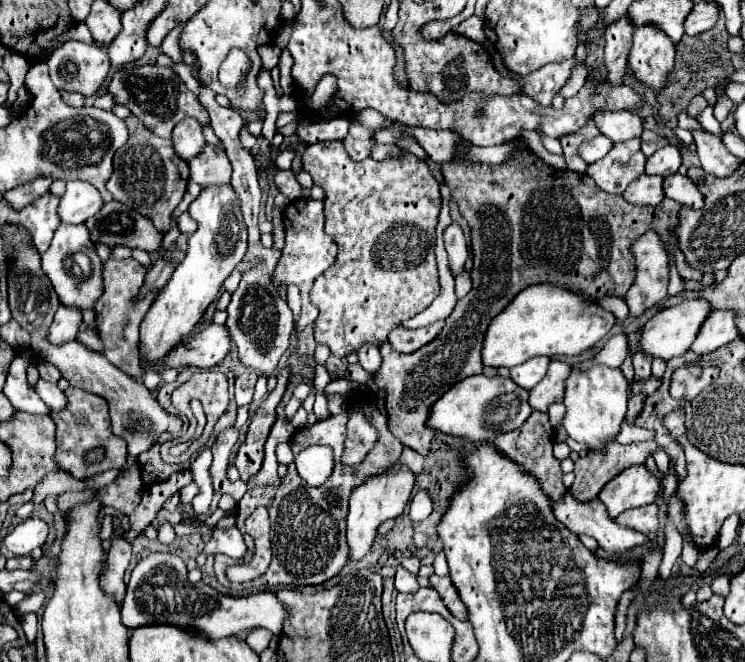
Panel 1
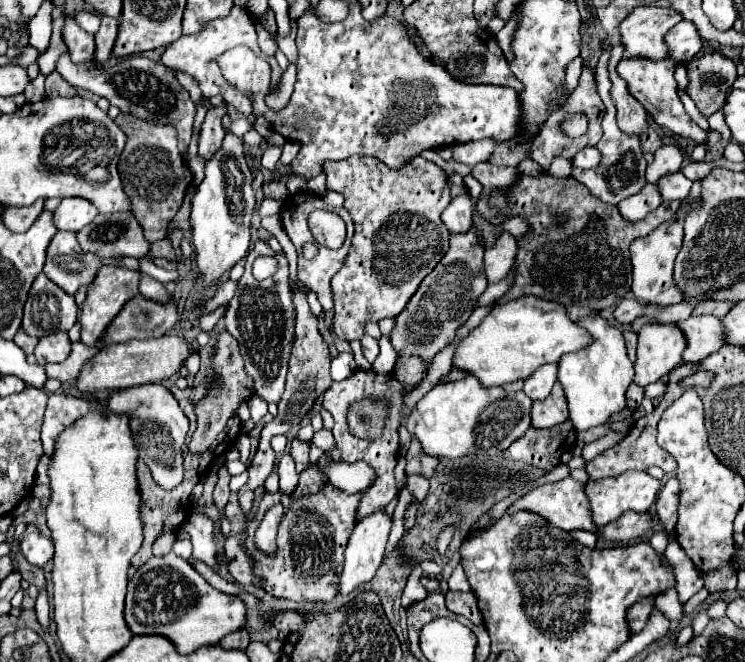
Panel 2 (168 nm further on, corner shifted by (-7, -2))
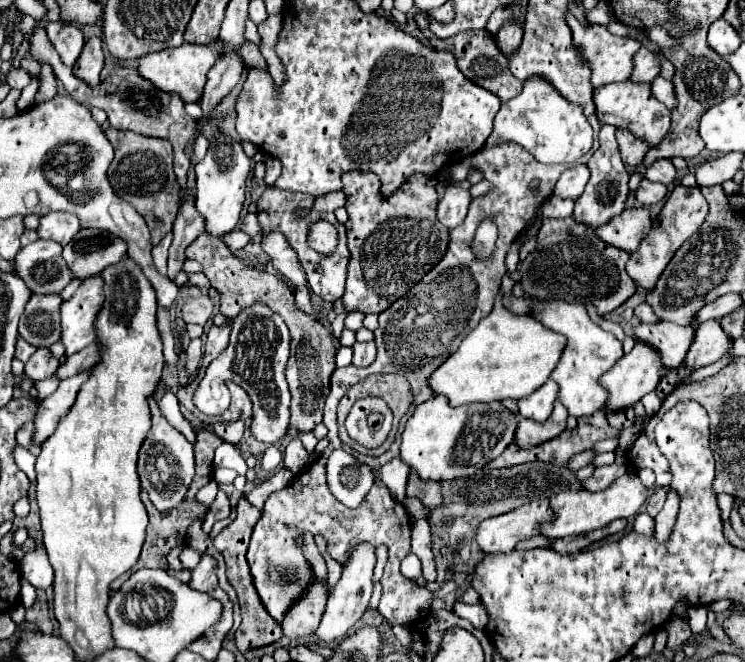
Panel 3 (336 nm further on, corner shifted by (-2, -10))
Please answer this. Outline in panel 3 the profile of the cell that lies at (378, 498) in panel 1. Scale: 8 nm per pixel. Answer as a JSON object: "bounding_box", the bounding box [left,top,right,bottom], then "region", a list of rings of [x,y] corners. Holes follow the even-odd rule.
{"bounding_box":[316,543,376,643],"region":[[[362,543],[354,549],[350,561],[344,565],[342,577],[338,581],[338,585],[332,589],[330,597],[328,597],[328,605],[326,605],[326,613],[322,617],[320,627],[316,629],[316,637],[318,643],[336,643],[338,639],[344,639],[348,635],[348,631],[354,627],[354,623],[362,617],[362,613],[368,607],[370,595],[372,595],[372,569],[374,569],[376,557],[374,557],[374,547],[368,543]]]}

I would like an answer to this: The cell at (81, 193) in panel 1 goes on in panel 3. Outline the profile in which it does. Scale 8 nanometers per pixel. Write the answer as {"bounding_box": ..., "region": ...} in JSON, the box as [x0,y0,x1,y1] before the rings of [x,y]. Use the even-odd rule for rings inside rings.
{"bounding_box":[36,211,80,247],"region":[[[56,211],[56,213],[50,213],[50,215],[44,215],[40,217],[40,225],[36,229],[38,237],[40,239],[50,239],[50,241],[56,241],[60,243],[62,247],[80,231],[80,223],[74,215],[70,213],[62,213],[62,211]]]}

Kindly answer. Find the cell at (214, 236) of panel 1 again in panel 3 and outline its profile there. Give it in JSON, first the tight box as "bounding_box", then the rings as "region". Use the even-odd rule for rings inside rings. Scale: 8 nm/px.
{"bounding_box":[196,131,250,237],"region":[[[218,131],[210,139],[208,155],[196,165],[196,207],[206,217],[206,231],[214,237],[222,237],[232,231],[240,221],[240,211],[244,203],[246,177],[250,173],[250,157],[244,153],[238,139]]]}

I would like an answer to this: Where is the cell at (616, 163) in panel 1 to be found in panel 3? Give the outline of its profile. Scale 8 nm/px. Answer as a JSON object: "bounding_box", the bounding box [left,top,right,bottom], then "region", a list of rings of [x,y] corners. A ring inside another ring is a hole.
{"bounding_box":[574,125,628,227],"region":[[[602,125],[600,129],[600,149],[590,157],[586,163],[590,169],[590,181],[584,189],[584,193],[576,199],[574,207],[574,219],[578,223],[586,223],[588,227],[602,227],[612,217],[620,215],[624,211],[624,203],[628,197],[628,171],[626,165],[620,159],[618,141],[616,141],[616,127]]]}

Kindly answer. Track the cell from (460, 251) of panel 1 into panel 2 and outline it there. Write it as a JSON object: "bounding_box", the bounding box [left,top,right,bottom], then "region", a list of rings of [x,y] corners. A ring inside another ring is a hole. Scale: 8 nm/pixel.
{"bounding_box":[441,195,473,233],"region":[[[469,195],[455,197],[449,203],[449,207],[443,211],[441,219],[443,219],[443,223],[447,225],[447,229],[451,233],[467,233],[473,227],[473,221],[471,221],[471,197]]]}

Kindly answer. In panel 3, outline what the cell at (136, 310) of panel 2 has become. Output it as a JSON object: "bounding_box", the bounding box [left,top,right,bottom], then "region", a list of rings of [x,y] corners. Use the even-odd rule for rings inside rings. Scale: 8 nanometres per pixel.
{"bounding_box":[54,343,98,381],"region":[[[92,343],[86,349],[70,355],[64,363],[60,363],[60,367],[58,367],[58,371],[54,375],[62,381],[62,379],[68,379],[68,377],[84,371],[84,369],[90,369],[96,361],[98,361],[98,345]]]}

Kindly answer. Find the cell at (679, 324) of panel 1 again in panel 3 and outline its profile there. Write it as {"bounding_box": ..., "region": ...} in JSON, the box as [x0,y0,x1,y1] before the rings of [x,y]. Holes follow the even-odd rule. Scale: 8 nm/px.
{"bounding_box":[600,343,662,413],"region":[[[636,343],[630,353],[626,353],[606,375],[602,375],[600,385],[608,389],[606,411],[614,413],[614,411],[622,411],[626,407],[632,407],[644,395],[654,391],[656,385],[660,383],[660,369],[662,369],[660,355],[652,347],[648,347],[646,343]]]}

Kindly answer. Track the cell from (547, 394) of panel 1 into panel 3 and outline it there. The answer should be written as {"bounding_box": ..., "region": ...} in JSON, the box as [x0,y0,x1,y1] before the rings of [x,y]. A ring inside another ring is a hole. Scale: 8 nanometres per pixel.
{"bounding_box":[514,401,568,449],"region":[[[556,401],[550,419],[546,419],[544,423],[524,419],[524,417],[518,419],[518,427],[516,427],[516,433],[514,433],[514,443],[522,449],[542,445],[542,443],[558,437],[566,429],[566,419],[568,419],[566,407],[560,401]]]}

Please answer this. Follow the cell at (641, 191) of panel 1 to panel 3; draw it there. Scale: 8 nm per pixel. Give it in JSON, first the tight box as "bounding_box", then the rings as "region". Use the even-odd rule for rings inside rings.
{"bounding_box":[596,209,652,253],"region":[[[626,209],[622,215],[614,217],[612,223],[606,223],[604,227],[596,229],[596,235],[612,247],[618,247],[626,253],[634,253],[640,245],[640,241],[648,235],[652,227],[650,211],[648,209]]]}

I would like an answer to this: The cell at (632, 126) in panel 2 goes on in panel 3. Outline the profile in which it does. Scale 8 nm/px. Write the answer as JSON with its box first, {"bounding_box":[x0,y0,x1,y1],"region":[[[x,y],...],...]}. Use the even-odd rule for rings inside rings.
{"bounding_box":[616,131,650,167],"region":[[[618,131],[616,133],[618,143],[620,143],[620,153],[622,153],[622,161],[630,167],[638,167],[642,163],[642,157],[646,155],[646,151],[650,149],[648,143],[636,139],[634,135],[626,133],[626,131]]]}

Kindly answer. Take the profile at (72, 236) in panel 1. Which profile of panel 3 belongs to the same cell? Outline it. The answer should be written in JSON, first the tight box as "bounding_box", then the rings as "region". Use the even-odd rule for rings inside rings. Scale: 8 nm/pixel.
{"bounding_box":[14,239,72,295],"region":[[[42,239],[18,249],[14,273],[30,287],[30,293],[38,295],[60,293],[72,281],[72,273],[62,259],[62,245]]]}

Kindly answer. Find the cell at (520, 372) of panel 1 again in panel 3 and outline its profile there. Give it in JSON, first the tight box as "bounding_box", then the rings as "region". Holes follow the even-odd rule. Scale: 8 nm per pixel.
{"bounding_box":[518,379,558,421],"region":[[[548,379],[532,395],[518,401],[520,415],[534,421],[546,421],[554,409],[556,397],[558,397],[558,385],[552,379]]]}

